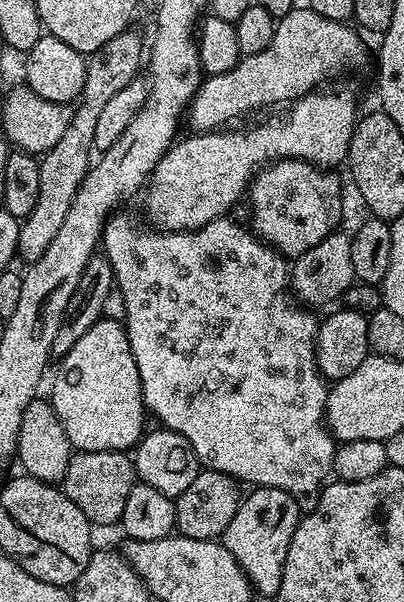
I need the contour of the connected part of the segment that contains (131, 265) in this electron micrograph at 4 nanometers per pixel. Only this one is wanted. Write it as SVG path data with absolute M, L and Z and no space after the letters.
M117 211L104 223L102 252L112 264L115 287L118 294L120 290L120 296L124 299L125 317L123 316L122 323L128 329L128 341L134 354L134 362L138 362L145 409L158 417L163 427L182 434L182 438L186 438L186 442L194 446L194 454L209 472L221 472L232 476L237 482L243 482L245 485L248 483L248 486L286 490L297 498L305 498L304 496L308 495L311 497L319 493L325 481L333 475L334 454L338 444L333 433L326 427L324 407L328 401L329 385L316 366L318 316L312 313L315 311L294 303L294 296L290 291L289 261L273 251L245 225L244 229L242 225L228 220L232 218L211 220L209 224L194 232L166 232L153 230L151 227L144 228L143 219L140 221L138 217L124 211Z

